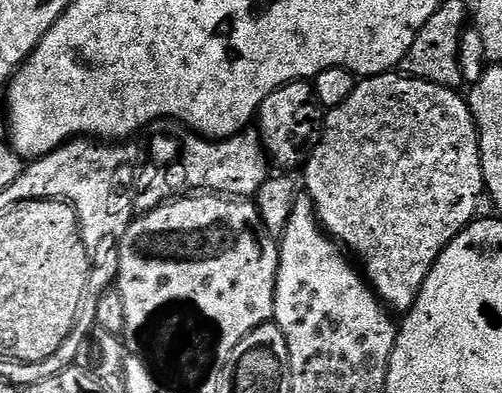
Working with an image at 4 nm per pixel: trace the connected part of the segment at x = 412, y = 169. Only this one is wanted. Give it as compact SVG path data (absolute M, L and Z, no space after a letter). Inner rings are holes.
M393 71L390 73L379 73L377 77L365 77L356 86L356 90L350 95L350 99L346 99L346 103L342 103L338 107L327 110L324 118L324 127L320 130L320 142L314 146L312 153L307 159L306 164L303 166L302 174L304 173L304 181L302 177L302 185L306 188L306 195L312 200L312 205L316 209L316 218L320 220L321 225L324 226L325 233L332 238L333 241L339 243L349 254L355 255L357 253L360 256L359 264L362 266L363 272L366 274L367 280L370 282L372 289L376 292L376 296L384 302L385 306L389 310L407 311L412 308L412 304L418 299L418 295L422 291L422 283L426 279L426 275L430 275L430 271L434 267L434 263L438 259L438 255L442 255L442 251L453 241L455 237L460 234L466 226L472 224L476 217L476 208L478 207L478 199L486 192L484 187L484 176L482 175L482 163L480 162L480 136L476 130L476 120L472 118L472 112L468 106L467 100L457 90L447 89L442 87L438 83L430 83L429 81L423 81L417 77L410 77L400 71Z

